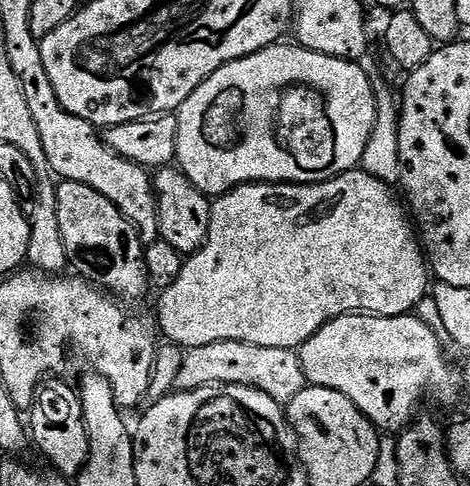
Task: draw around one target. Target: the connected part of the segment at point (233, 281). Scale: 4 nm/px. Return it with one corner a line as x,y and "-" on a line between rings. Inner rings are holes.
357,167
348,173
330,177
326,181
318,181
315,185
289,185
287,183
253,183
240,185
223,193
212,201
210,215
210,231
206,243
185,260
182,271
170,287
159,294
160,302
156,305
154,321
165,342
180,346
187,351
194,347
202,347
206,343
219,341
241,341
254,343
258,347
282,347
299,350
306,344
327,321
335,317
344,317
348,313
367,313
377,317
402,317
413,312
412,309
420,300
425,300
430,289
430,270
424,255
417,230
410,220
410,213
403,204
396,202
393,190
385,181
374,175
365,173

